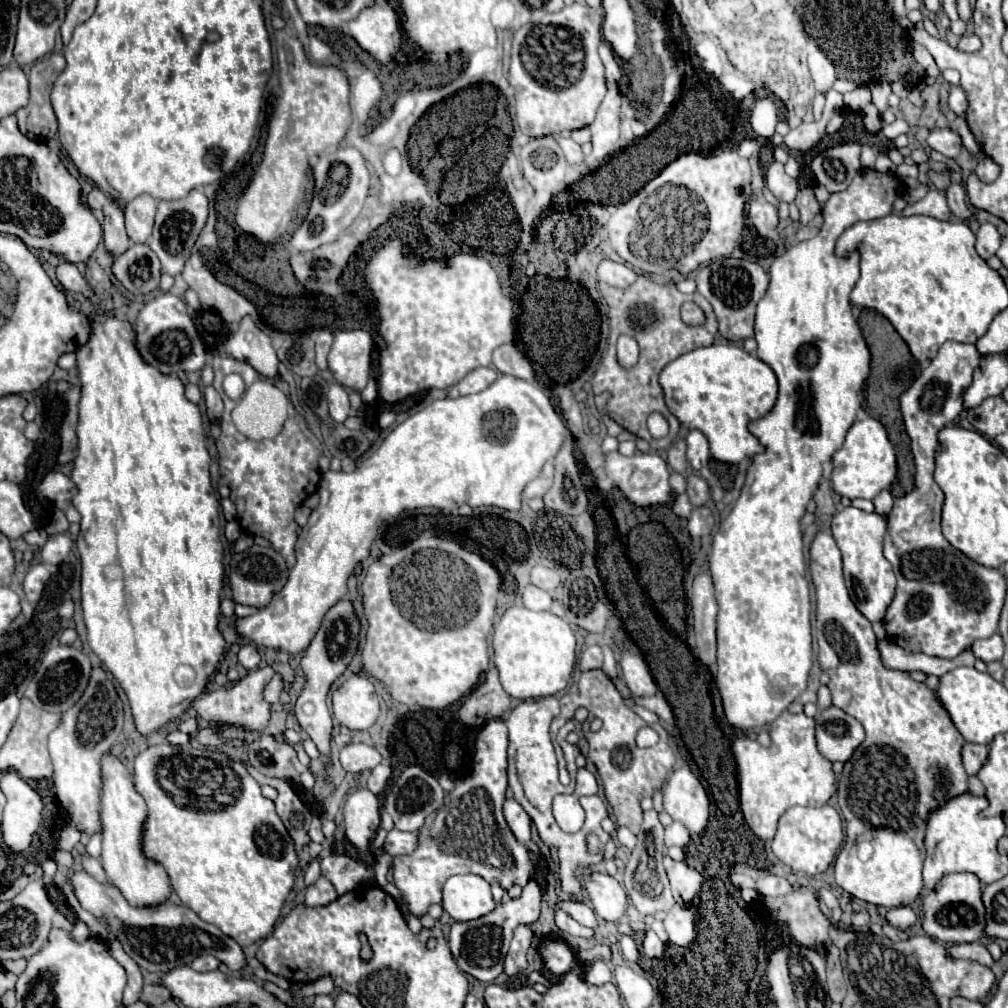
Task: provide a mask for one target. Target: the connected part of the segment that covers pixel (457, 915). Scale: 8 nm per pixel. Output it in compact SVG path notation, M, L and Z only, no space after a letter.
M458 874L444 884L444 910L458 922L476 920L494 910L490 884L476 874Z

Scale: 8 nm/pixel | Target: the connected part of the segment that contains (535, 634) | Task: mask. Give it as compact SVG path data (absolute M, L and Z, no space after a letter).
M508 608L494 630L492 646L502 688L516 700L552 696L562 692L570 682L576 660L576 638L568 622L552 612Z

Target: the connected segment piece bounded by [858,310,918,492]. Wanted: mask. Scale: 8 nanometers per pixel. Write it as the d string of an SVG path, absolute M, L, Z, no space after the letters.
M862 310L858 318L862 336L870 348L872 354L872 364L870 364L870 378L868 378L868 388L866 388L866 404L868 404L868 414L876 420L880 420L888 432L890 442L894 444L896 450L896 460L898 460L898 484L910 492L914 488L914 458L910 452L910 438L906 436L904 424L902 424L902 414L900 414L900 396L910 388L910 384L918 376L918 362L910 354L906 342L898 336L898 332L892 328L892 324L876 314L874 310Z

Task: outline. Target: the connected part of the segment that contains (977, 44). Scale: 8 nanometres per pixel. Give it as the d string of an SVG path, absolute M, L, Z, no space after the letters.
M962 36L960 44L958 44L958 50L962 52L978 52L982 48L982 42L978 36Z

